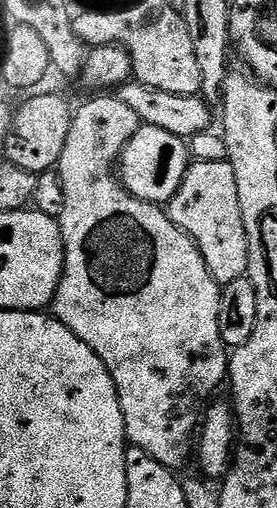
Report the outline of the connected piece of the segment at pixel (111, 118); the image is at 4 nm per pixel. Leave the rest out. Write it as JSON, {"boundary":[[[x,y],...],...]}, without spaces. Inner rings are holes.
{"boundary":[[[92,96],[92,99],[81,110],[79,107],[75,111],[70,136],[66,136],[66,148],[62,148],[58,167],[62,192],[65,194],[65,207],[62,208],[58,217],[64,241],[64,271],[62,280],[56,289],[50,313],[53,318],[66,324],[66,328],[70,328],[70,332],[74,332],[74,336],[78,336],[78,340],[82,340],[82,344],[89,346],[98,356],[98,360],[102,360],[102,364],[106,364],[106,368],[114,380],[118,400],[122,404],[125,439],[135,449],[146,452],[146,456],[154,456],[154,460],[158,460],[158,464],[162,464],[167,470],[176,472],[191,454],[193,457],[194,443],[198,438],[198,427],[201,425],[206,403],[213,397],[211,394],[220,385],[222,387],[225,385],[230,350],[224,345],[222,332],[218,332],[218,308],[222,287],[214,280],[214,276],[210,276],[210,268],[206,268],[206,260],[202,260],[202,252],[198,252],[194,240],[190,240],[190,236],[186,236],[186,232],[182,232],[182,228],[174,225],[167,209],[161,208],[157,203],[132,197],[118,177],[120,153],[126,148],[126,144],[141,125],[140,118],[134,116],[133,110],[126,108],[126,104],[122,104],[122,100],[118,100],[115,96]]]}

